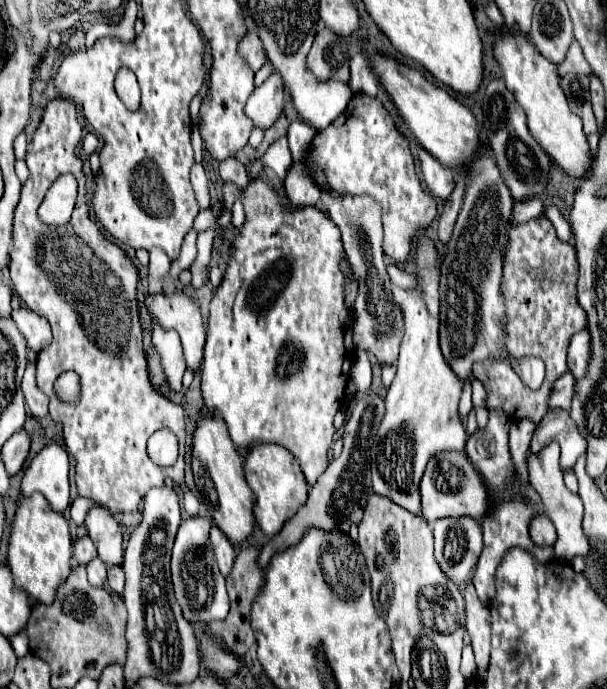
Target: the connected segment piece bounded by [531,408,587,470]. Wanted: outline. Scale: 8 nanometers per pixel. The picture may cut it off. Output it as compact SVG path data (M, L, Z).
M549 410L547 416L539 422L533 440L531 450L539 452L549 442L557 440L561 446L561 468L571 470L581 454L587 452L587 440L579 434L575 428L575 422L571 420L569 412L565 410Z

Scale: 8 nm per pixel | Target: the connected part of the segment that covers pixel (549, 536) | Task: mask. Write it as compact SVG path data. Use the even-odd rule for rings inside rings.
M535 516L531 526L529 526L529 534L531 534L531 540L537 544L537 546L555 546L555 526L551 524L551 520L547 516Z

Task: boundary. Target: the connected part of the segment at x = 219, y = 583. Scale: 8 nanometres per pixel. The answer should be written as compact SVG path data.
M197 516L197 518L185 518L179 526L175 546L173 546L173 558L171 558L171 572L173 572L173 588L177 602L183 610L183 616L189 622L213 622L213 620L225 620L229 612L229 598L225 590L225 578L221 576L211 544L209 544L209 530L211 520Z

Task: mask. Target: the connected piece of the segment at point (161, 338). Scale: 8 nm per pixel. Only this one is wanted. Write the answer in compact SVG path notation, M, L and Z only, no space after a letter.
M153 322L153 346L161 354L161 364L169 382L169 388L179 392L183 388L183 374L187 370L183 360L183 348L177 332L163 330Z

